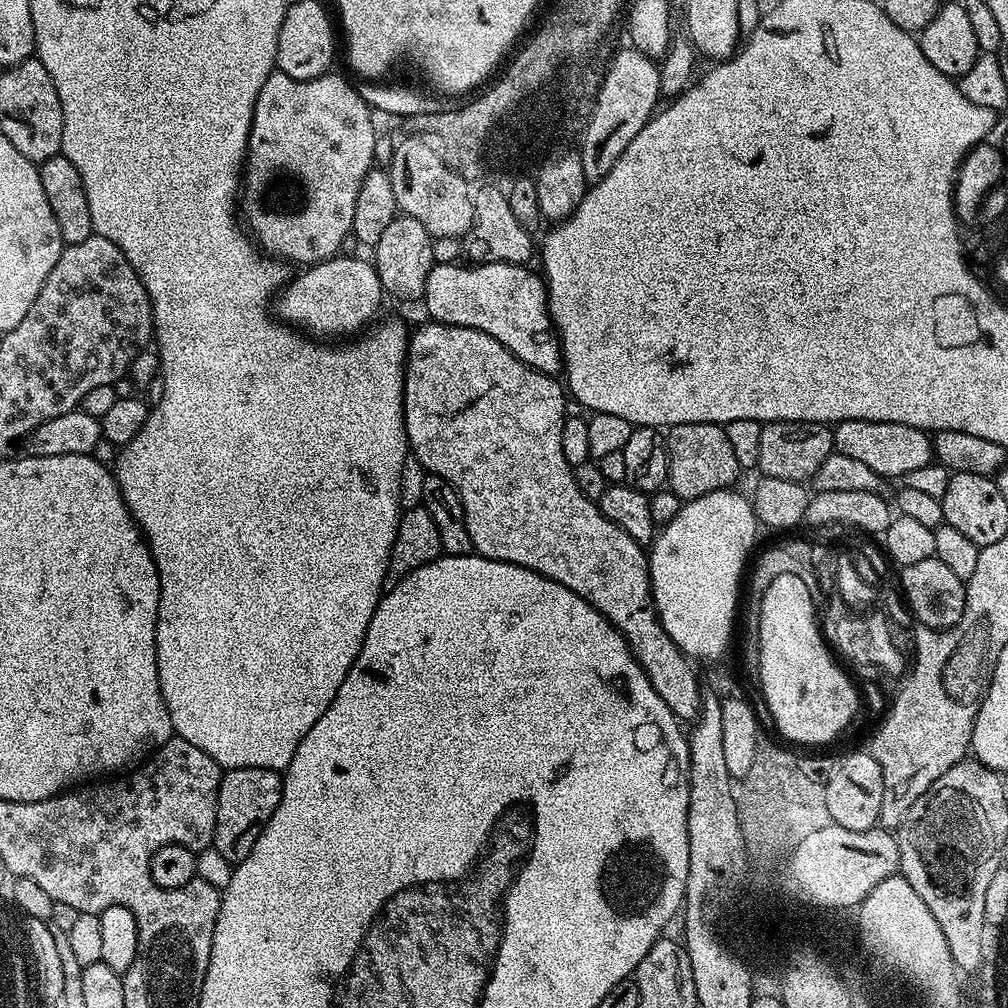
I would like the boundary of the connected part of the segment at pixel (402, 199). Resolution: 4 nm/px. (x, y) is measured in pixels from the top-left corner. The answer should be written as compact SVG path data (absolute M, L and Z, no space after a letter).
M418 136L405 137L396 148L388 165L388 175L391 180L394 198L398 209L403 215L417 218L426 227L433 239L438 237L463 237L473 222L472 190L469 183L451 170L442 160L441 153Z

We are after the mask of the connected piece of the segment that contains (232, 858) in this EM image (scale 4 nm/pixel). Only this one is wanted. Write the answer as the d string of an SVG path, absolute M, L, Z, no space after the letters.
M230 768L221 775L211 847L216 848L228 864L238 865L252 853L254 842L260 837L264 823L274 814L283 789L281 773L274 768Z

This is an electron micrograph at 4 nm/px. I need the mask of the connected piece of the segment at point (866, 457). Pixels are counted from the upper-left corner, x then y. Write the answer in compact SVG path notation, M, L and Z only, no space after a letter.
M843 420L842 423L832 428L832 446L835 451L841 452L847 457L855 458L867 466L874 473L883 478L902 478L910 474L910 470L918 470L921 466L933 463L932 436L914 426L902 426L898 422L870 422L869 420Z

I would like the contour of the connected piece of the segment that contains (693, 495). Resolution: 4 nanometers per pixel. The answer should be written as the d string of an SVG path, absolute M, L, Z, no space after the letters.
M706 422L674 424L667 429L668 445L668 483L667 487L681 501L701 500L711 492L723 492L731 489L736 475L742 472L738 458L734 458L734 449L726 438L723 427Z

